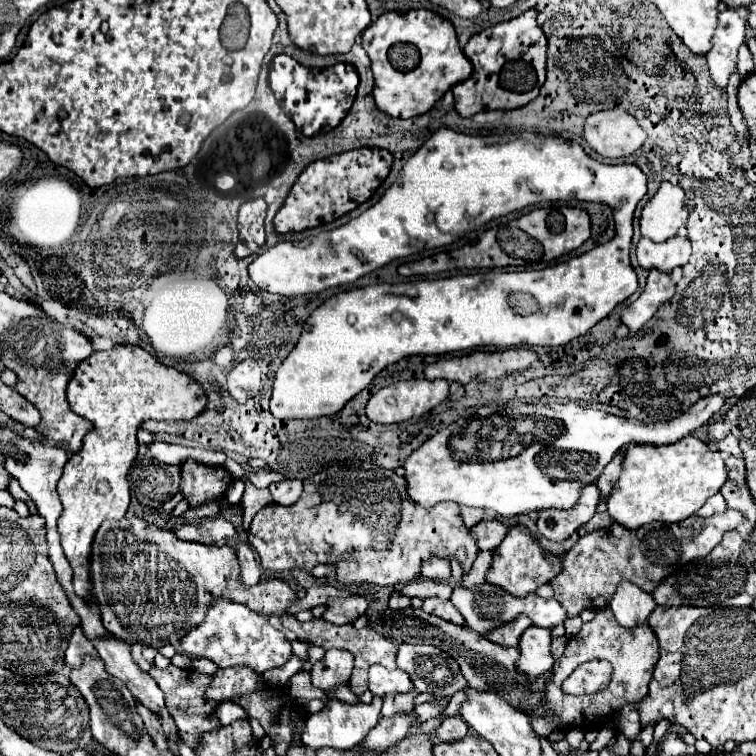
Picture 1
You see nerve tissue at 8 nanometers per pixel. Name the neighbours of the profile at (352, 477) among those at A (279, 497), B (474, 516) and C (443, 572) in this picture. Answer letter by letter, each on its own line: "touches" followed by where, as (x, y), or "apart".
A: touches (294, 501)
B: touches (462, 519)
C: touches (428, 559)

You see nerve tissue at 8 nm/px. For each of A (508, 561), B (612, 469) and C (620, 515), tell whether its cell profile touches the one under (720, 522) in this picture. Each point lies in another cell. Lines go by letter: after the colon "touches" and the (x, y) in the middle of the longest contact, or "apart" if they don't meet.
A: touches (559, 572)
B: apart
C: touches (651, 522)

